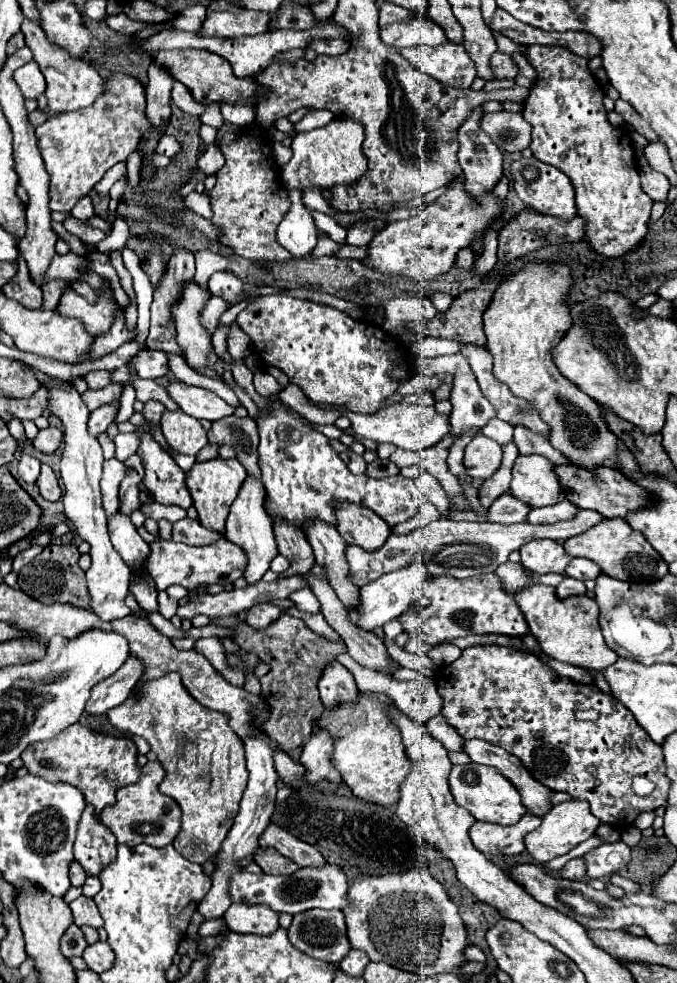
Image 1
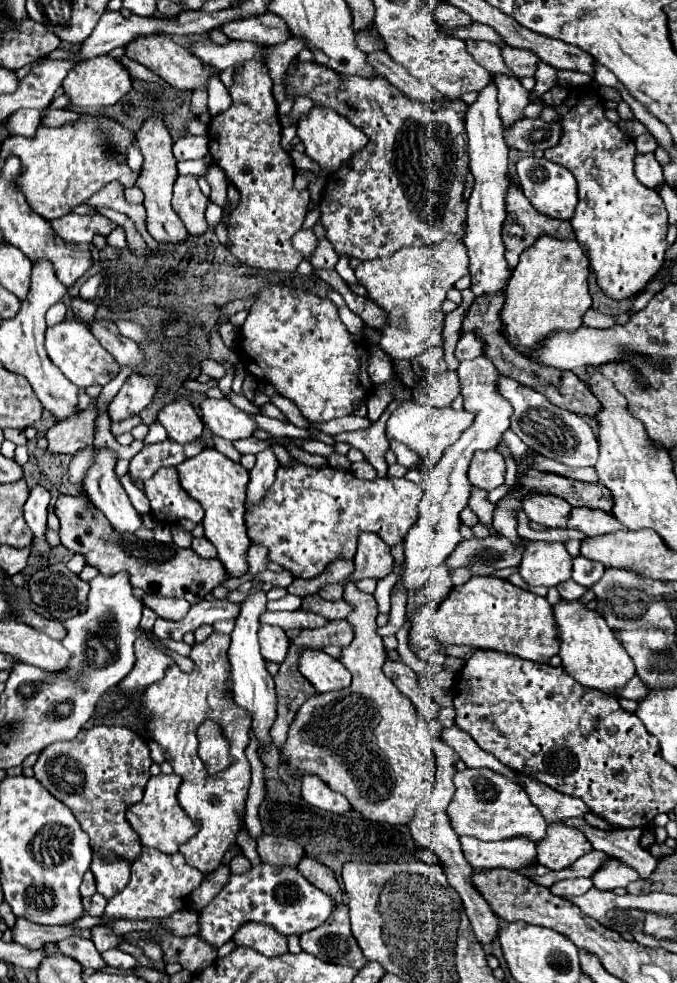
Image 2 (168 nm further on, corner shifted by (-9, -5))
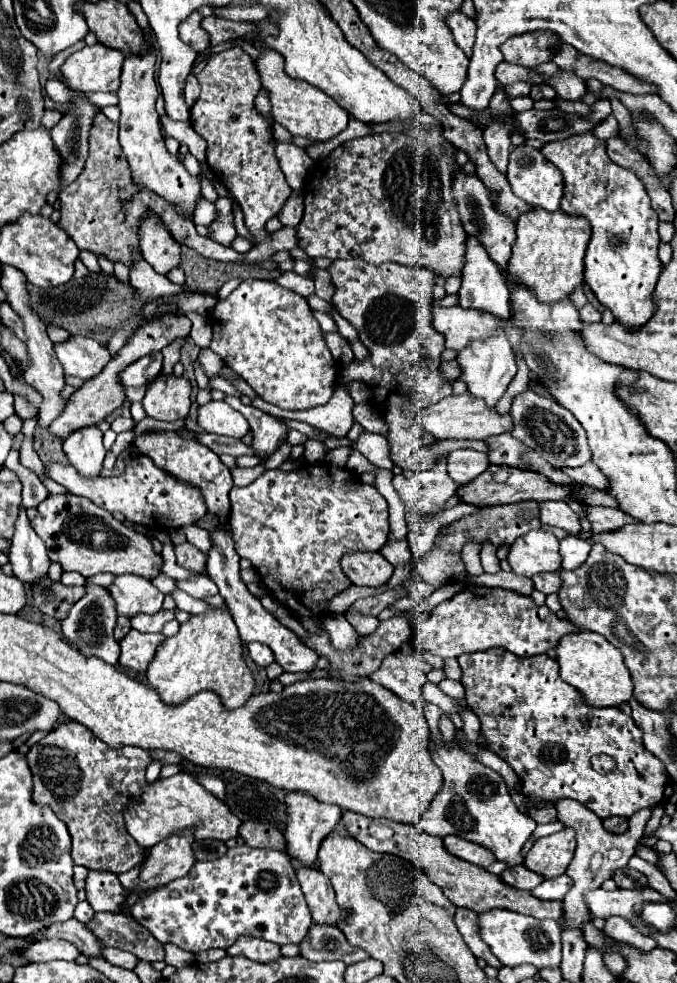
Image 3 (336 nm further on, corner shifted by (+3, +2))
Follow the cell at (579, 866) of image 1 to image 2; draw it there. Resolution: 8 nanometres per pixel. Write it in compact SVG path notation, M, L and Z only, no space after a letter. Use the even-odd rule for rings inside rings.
M572 878L572 880L562 880L558 884L554 884L550 888L550 892L554 896L566 898L566 896L578 896L578 894L586 894L592 888L590 878Z

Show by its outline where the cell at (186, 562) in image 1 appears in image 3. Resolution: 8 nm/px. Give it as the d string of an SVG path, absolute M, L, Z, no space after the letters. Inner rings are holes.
M72 493L48 495L38 505L38 517L32 519L32 527L46 543L50 561L58 561L64 571L78 571L84 577L108 571L114 575L132 573L152 581L164 565L162 555L152 549L150 537L124 527L106 509Z

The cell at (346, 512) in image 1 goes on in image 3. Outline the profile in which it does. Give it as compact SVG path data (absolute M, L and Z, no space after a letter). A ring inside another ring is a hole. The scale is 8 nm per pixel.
M362 551L362 553L346 553L340 561L342 571L354 585L368 585L368 587L380 587L390 577L394 567L374 551Z

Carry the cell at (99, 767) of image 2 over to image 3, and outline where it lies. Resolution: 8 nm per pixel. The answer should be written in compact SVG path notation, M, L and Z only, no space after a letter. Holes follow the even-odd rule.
M64 721L26 755L34 777L34 801L52 807L68 825L72 835L72 859L86 869L124 873L144 859L144 849L128 835L122 809L132 797L142 795L150 755L144 749L126 745L114 749L94 737L78 721Z

